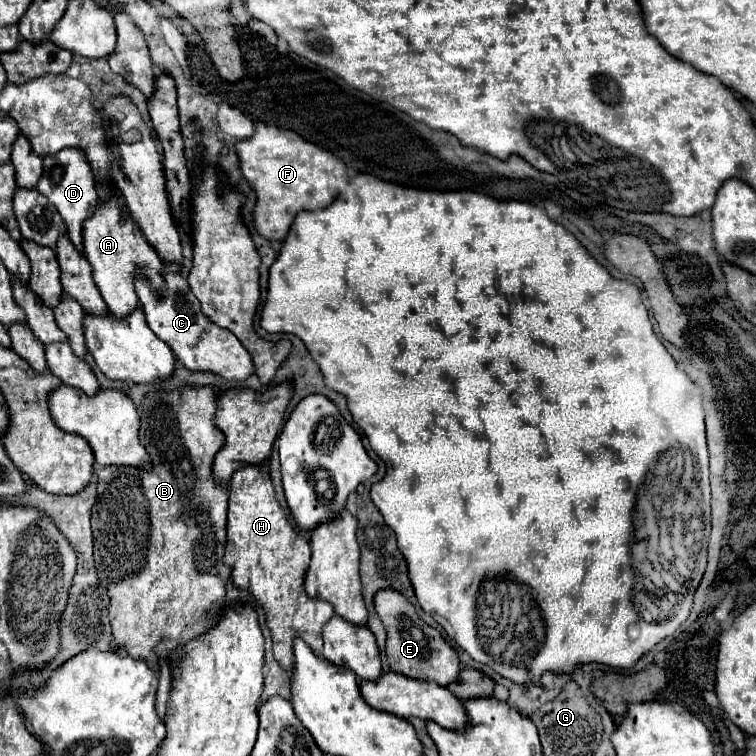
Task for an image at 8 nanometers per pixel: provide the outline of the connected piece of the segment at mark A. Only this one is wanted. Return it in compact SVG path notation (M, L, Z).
M114 201L100 203L98 213L86 221L86 233L84 233L84 249L86 249L86 259L92 265L92 279L102 295L102 299L108 305L108 311L118 317L126 319L134 309L138 309L138 295L134 289L136 275L144 273L146 281L150 281L150 287L156 291L162 291L164 287L164 277L162 269L164 263L158 259L156 251L146 243L138 227L128 221L126 225L120 225L120 209L114 205Z

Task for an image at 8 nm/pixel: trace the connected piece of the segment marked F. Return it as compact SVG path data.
M262 121L254 125L252 137L236 143L236 155L244 179L256 193L252 209L254 227L262 237L274 241L284 241L286 229L298 211L316 211L326 207L348 181L346 165L336 155L302 139L290 129L280 129Z

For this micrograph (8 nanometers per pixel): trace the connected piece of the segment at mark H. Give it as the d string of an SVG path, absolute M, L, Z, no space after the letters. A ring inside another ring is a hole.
M244 467L232 475L228 493L228 541L224 563L232 569L234 585L248 591L264 609L266 625L272 633L274 659L282 669L292 671L292 643L296 637L304 639L304 643L322 657L322 627L332 619L334 609L326 601L310 599L304 593L310 545L278 505L270 477L266 477L260 467Z

